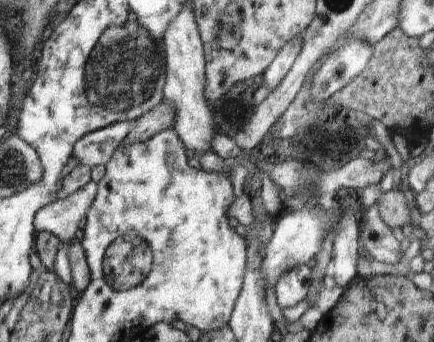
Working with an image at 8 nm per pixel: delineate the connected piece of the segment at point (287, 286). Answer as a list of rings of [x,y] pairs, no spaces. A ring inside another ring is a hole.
[[[307,265],[288,270],[281,274],[276,282],[275,296],[277,304],[281,310],[291,308],[299,304],[307,296],[310,280],[312,279],[312,270]]]

